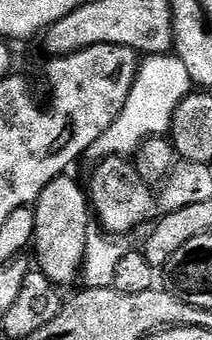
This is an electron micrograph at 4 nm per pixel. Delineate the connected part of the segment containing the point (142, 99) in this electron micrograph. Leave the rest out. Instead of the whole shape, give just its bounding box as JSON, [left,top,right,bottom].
[89,55,192,159]

